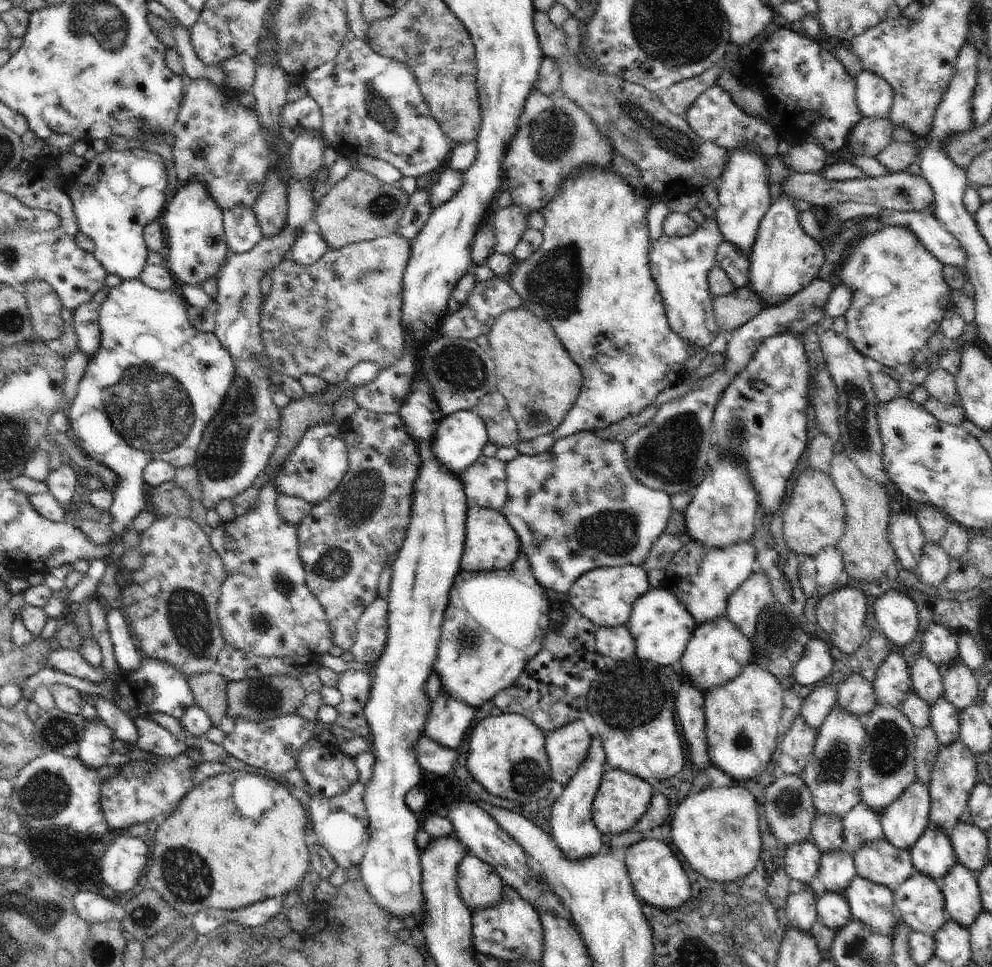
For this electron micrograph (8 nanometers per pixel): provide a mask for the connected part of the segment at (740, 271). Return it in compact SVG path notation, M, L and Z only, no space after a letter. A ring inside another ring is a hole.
M723 241L716 250L716 264L730 276L734 288L748 285L750 276L750 256L732 246L732 242Z

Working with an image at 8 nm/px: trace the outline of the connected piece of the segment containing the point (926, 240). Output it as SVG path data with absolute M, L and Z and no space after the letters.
M882 209L878 219L884 226L904 226L914 230L918 240L932 252L932 256L940 260L944 267L946 265L962 267L966 264L964 248L944 228L933 212L924 214L922 211L900 212Z

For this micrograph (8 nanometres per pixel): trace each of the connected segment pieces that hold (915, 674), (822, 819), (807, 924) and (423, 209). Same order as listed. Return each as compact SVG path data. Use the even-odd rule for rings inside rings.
M924 652L910 670L914 694L922 698L929 707L943 697L943 670L934 665L932 660L928 660Z
M819 814L814 820L809 837L822 854L843 849L842 820L843 818L838 816L824 816L824 814Z
M806 885L798 894L790 894L786 904L786 918L788 927L811 932L813 924L817 922L817 896L813 889L815 885Z
M417 188L414 194L409 196L408 205L400 218L397 234L404 236L406 240L414 241L422 231L432 213L429 194L422 188Z

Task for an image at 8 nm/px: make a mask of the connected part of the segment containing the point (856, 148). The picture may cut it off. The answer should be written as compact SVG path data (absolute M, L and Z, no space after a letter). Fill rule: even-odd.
M864 117L848 136L846 154L877 158L893 141L893 133L894 124L889 119Z

